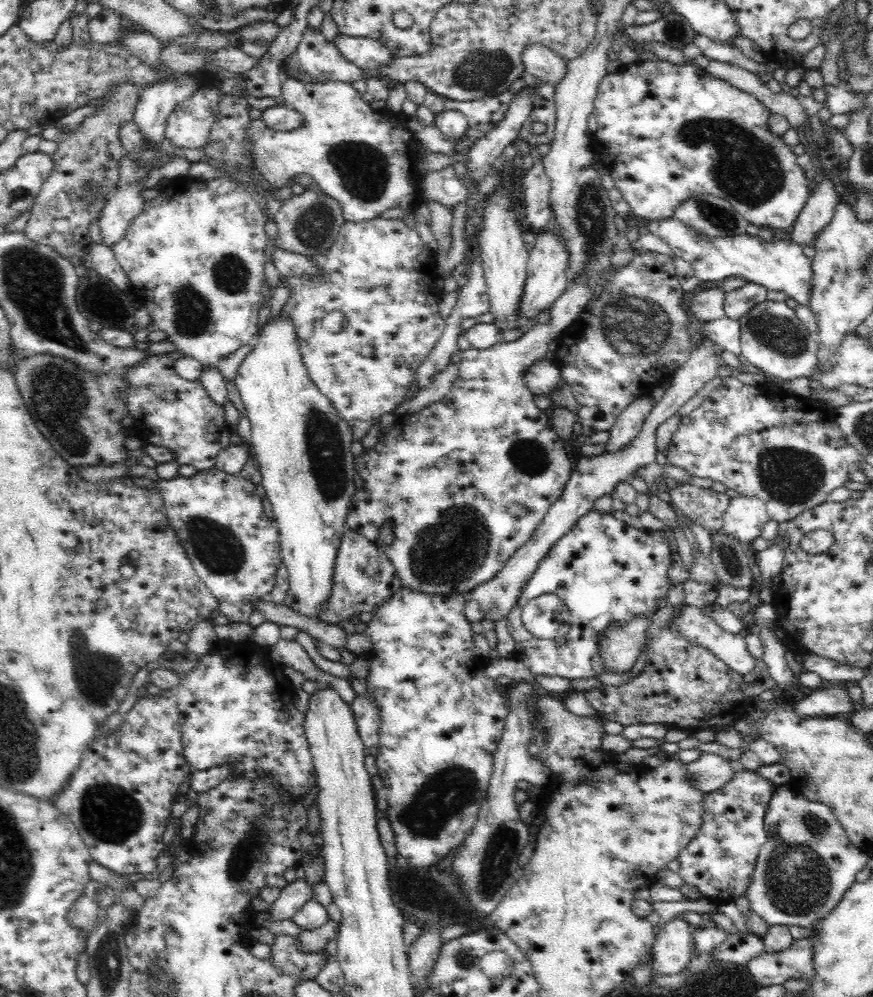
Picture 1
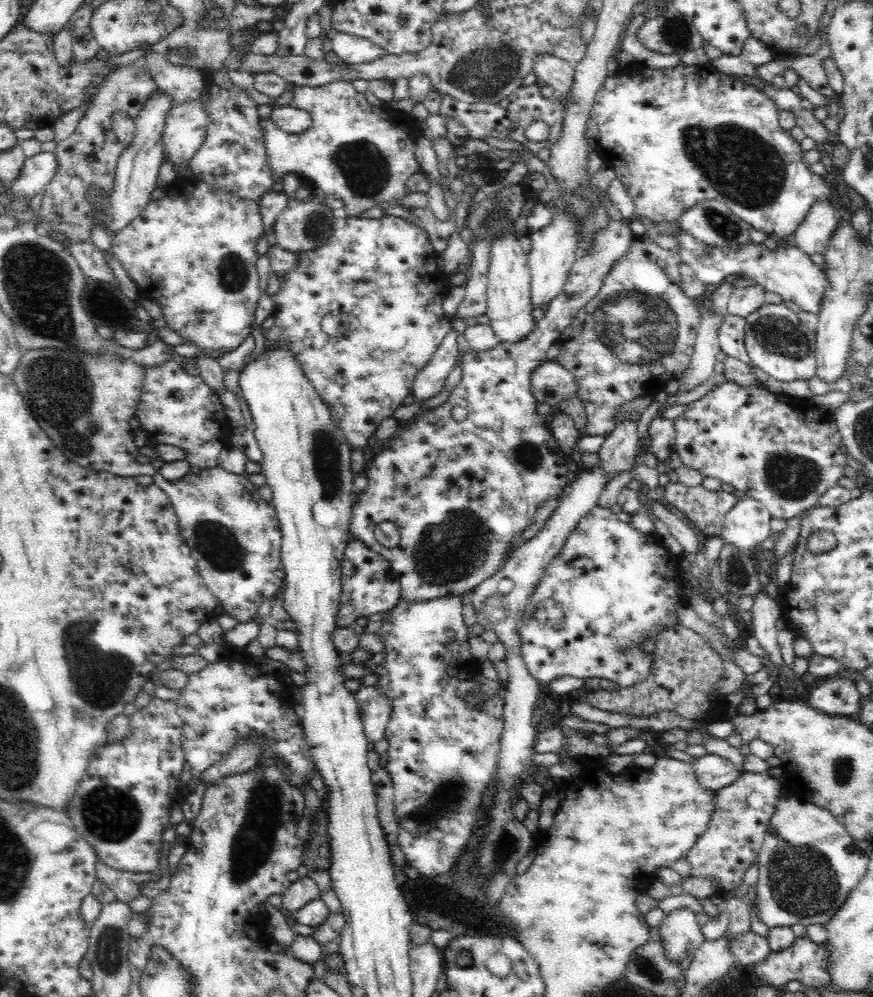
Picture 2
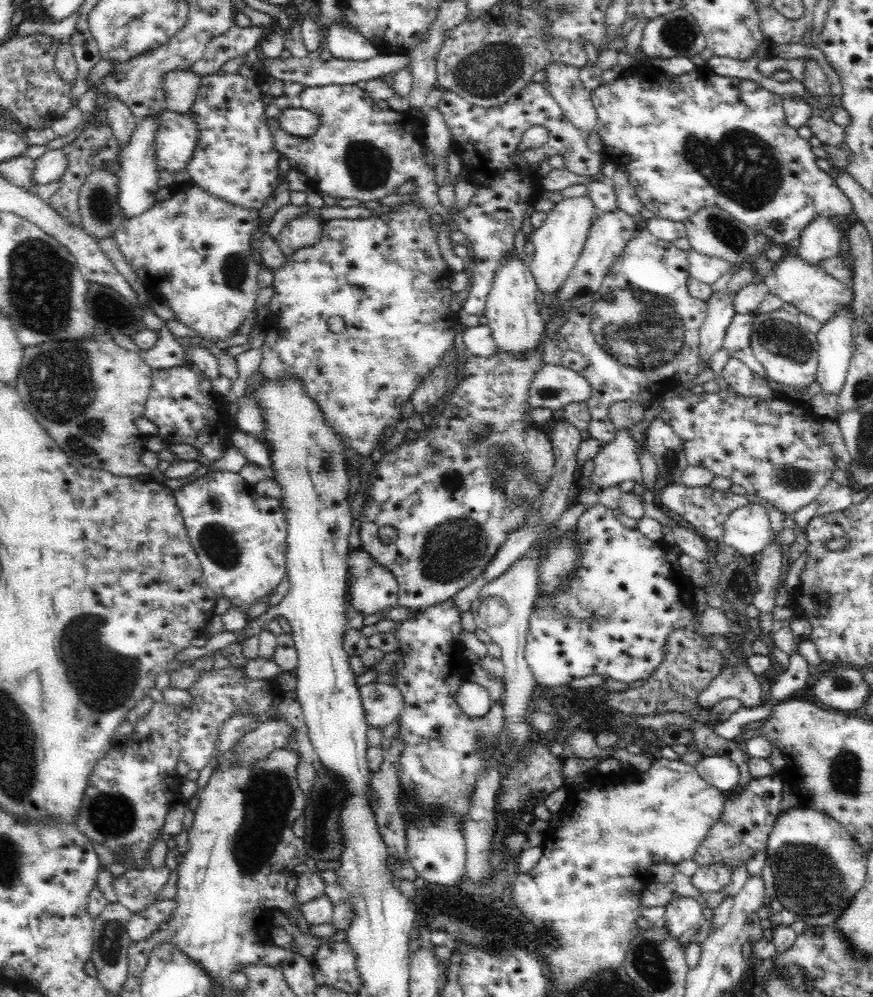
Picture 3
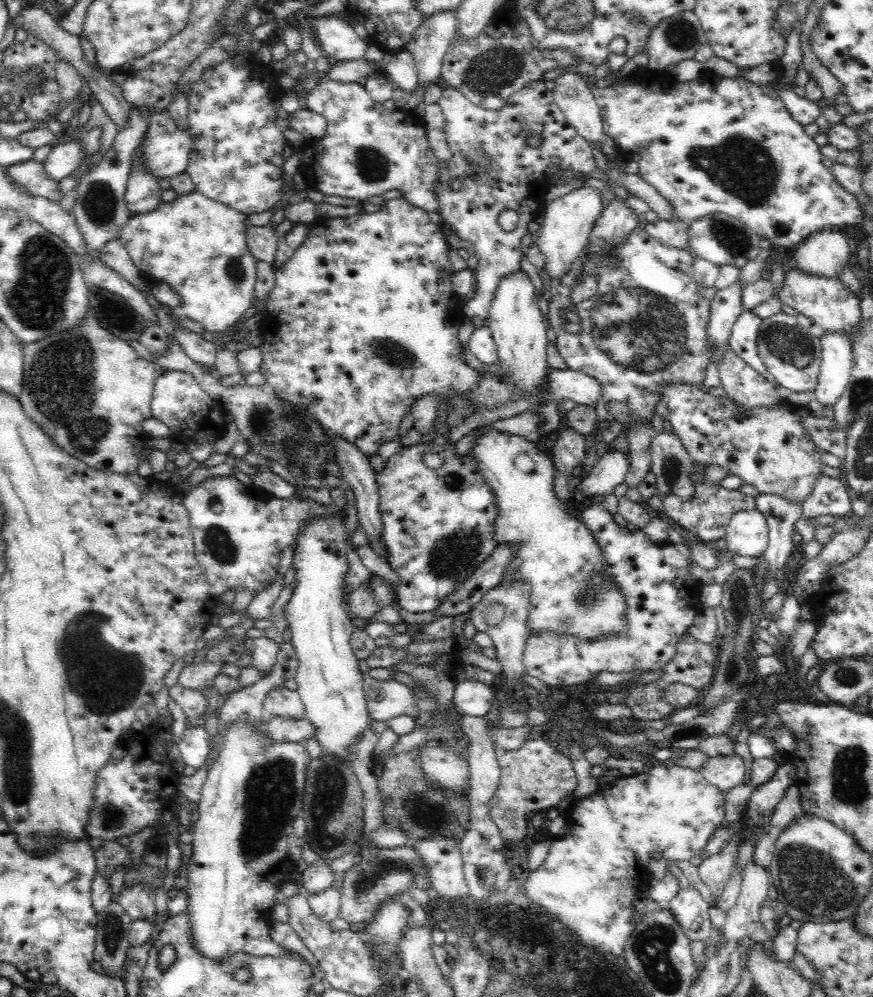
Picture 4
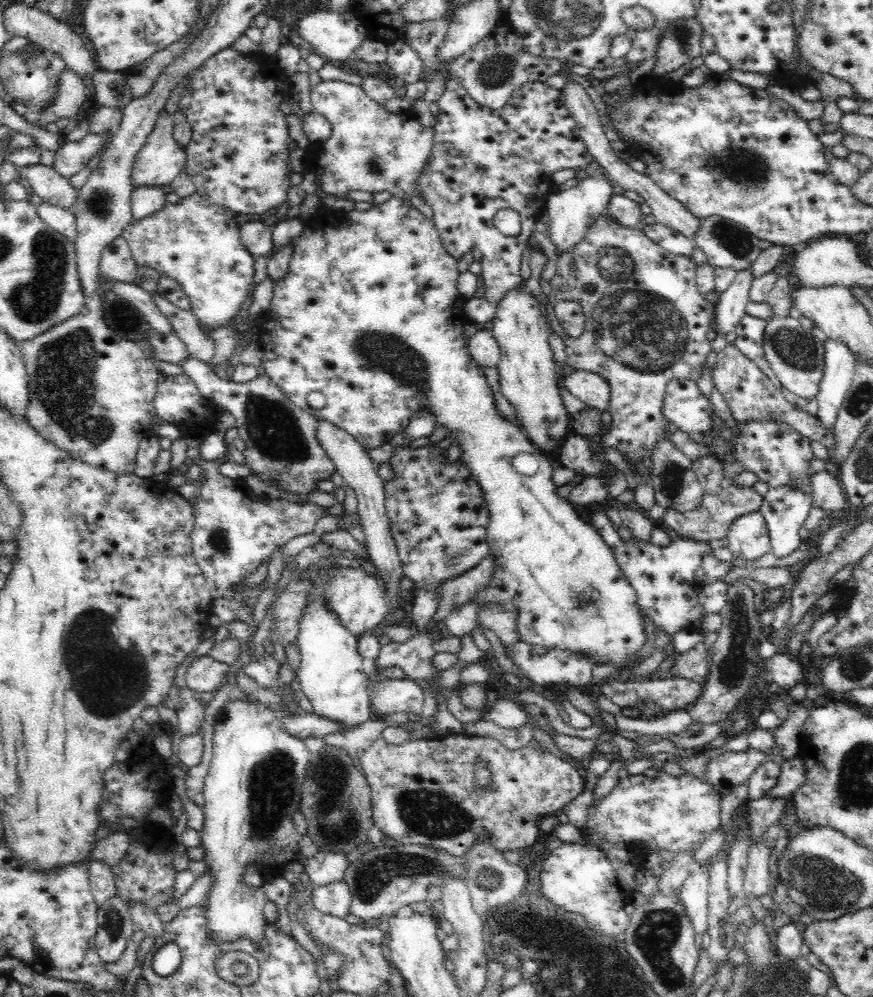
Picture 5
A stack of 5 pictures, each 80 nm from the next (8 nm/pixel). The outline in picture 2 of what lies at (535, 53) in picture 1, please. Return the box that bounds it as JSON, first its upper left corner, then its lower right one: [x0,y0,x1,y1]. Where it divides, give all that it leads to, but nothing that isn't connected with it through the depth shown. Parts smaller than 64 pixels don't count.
[532,52,575,100]

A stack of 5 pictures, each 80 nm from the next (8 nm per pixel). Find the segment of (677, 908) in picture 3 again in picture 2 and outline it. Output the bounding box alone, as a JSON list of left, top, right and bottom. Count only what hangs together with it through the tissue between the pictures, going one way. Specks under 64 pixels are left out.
[658,909,704,965]

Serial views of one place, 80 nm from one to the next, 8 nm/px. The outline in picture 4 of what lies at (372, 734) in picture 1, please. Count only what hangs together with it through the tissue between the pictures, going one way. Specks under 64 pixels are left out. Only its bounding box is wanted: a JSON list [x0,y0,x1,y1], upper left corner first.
[362,673,417,725]

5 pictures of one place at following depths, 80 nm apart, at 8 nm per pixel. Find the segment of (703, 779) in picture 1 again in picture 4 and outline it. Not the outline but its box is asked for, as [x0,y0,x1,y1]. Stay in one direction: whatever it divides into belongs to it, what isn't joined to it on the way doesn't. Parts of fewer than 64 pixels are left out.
[698,755,744,791]

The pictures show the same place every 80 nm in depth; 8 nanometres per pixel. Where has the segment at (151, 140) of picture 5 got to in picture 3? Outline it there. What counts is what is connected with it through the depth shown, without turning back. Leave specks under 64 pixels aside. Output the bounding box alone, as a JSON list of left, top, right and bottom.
[156,109,200,174]

